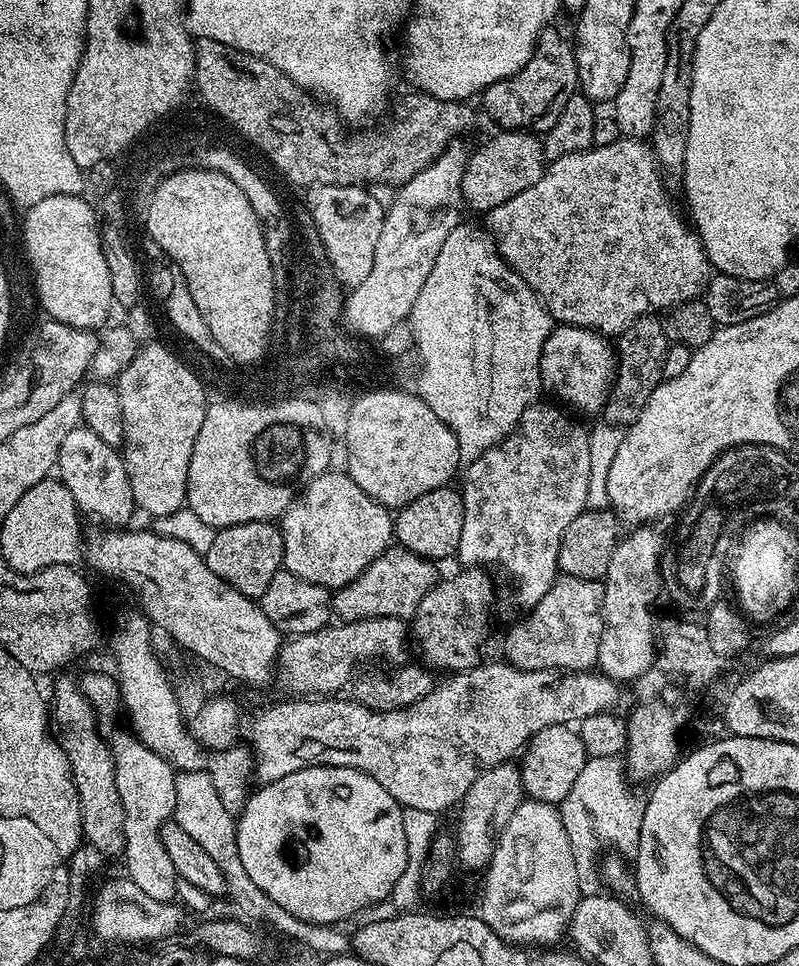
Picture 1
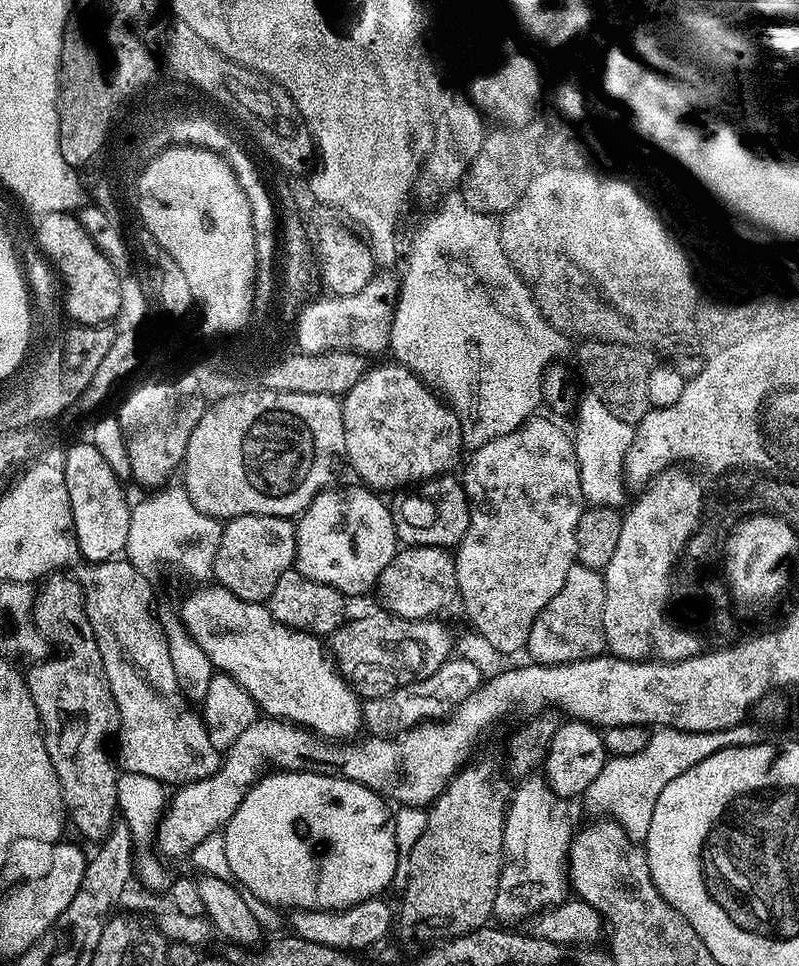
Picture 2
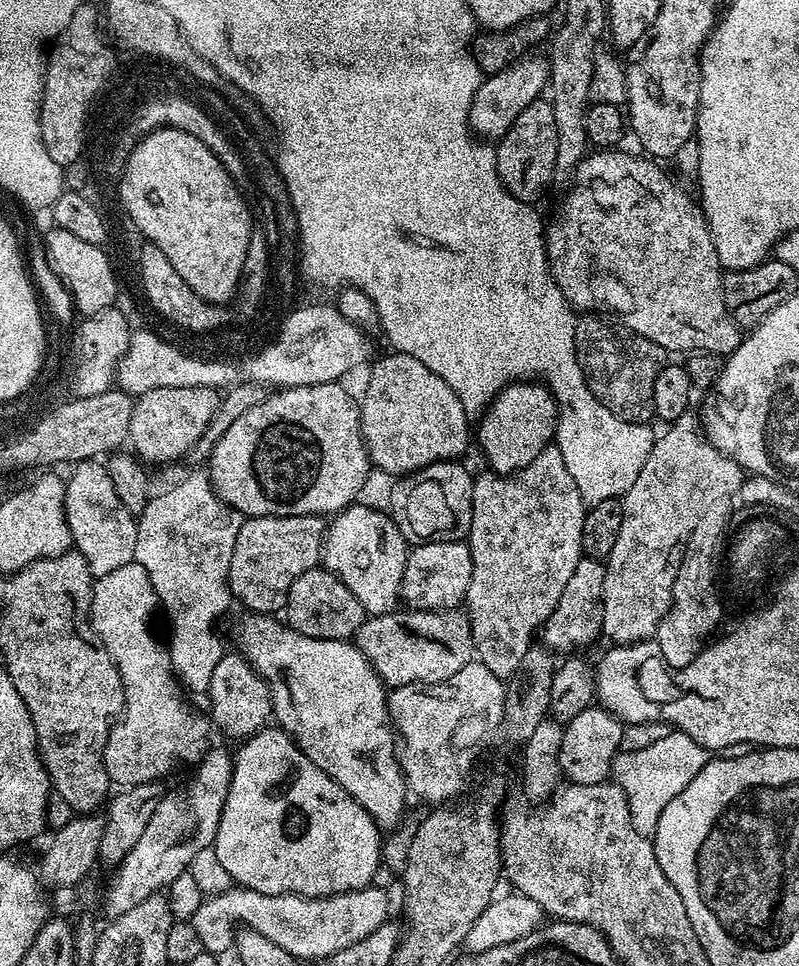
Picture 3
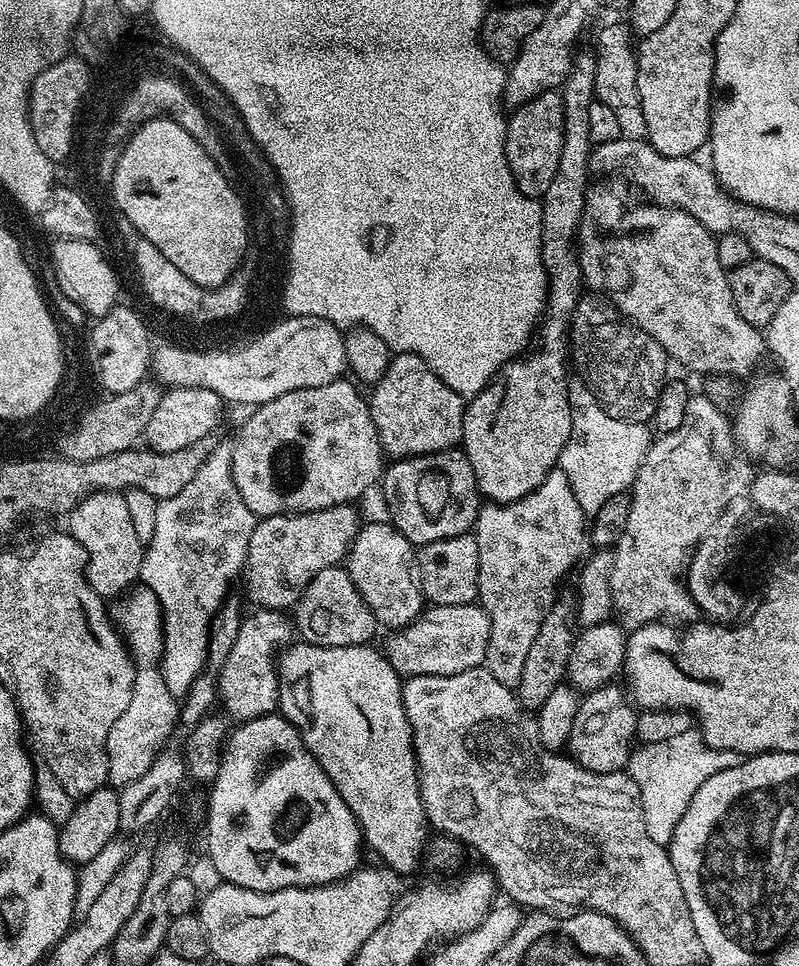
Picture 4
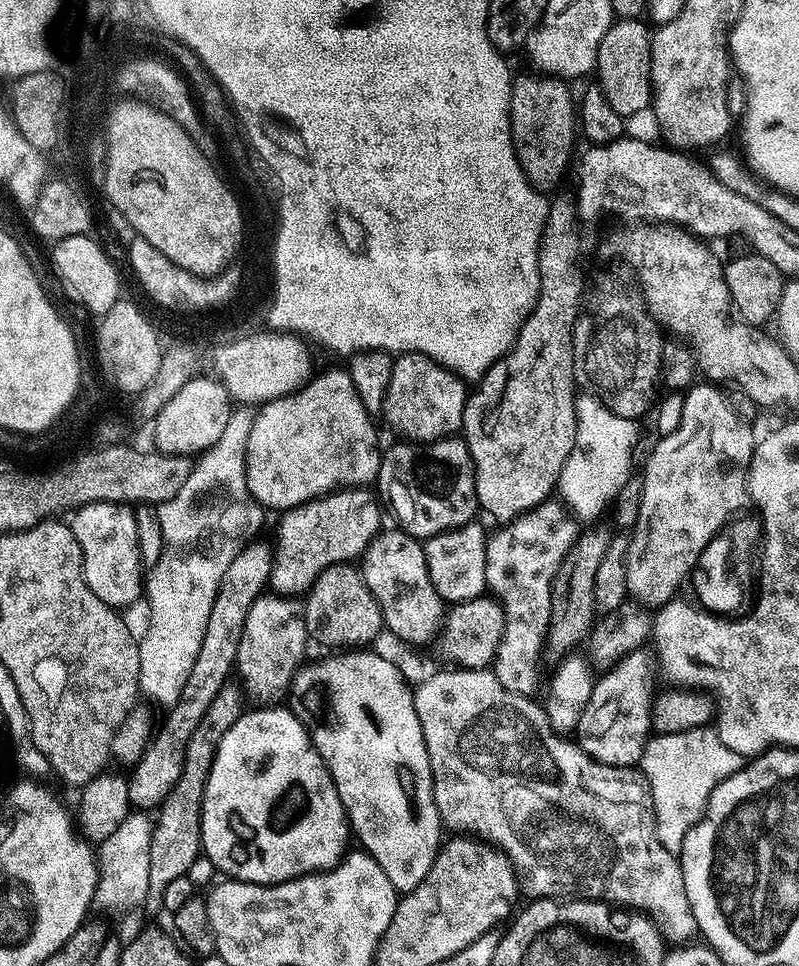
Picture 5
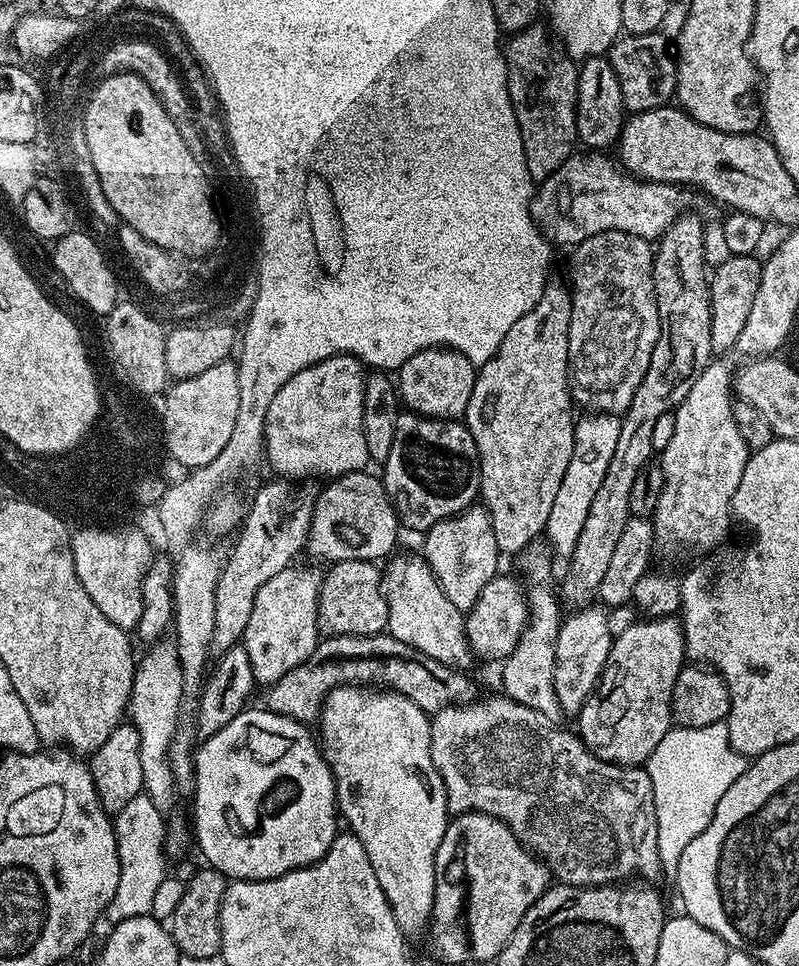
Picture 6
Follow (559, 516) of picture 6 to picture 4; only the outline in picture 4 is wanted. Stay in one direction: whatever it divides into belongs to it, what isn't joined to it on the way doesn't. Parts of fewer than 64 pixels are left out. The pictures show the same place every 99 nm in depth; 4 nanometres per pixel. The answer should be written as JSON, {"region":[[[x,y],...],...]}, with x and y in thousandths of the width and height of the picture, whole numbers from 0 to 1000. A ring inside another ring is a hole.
{"region":[[[725,391],[711,394],[711,411],[713,412],[713,453],[706,463],[705,475],[716,480],[726,480],[726,497],[716,497],[718,516],[723,516],[723,524],[733,532],[753,528],[761,517],[768,511],[786,509],[806,477],[819,454],[819,447],[811,439],[795,439],[768,433],[758,429],[758,424],[748,416],[748,412],[735,398]]]}

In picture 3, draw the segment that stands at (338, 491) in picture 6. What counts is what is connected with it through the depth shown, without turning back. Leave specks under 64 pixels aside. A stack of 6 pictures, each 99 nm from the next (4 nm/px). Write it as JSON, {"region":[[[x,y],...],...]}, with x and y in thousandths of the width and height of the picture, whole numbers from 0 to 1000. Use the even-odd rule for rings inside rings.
{"region":[[[318,534],[307,537],[298,551],[298,561],[293,563],[293,578],[288,580],[285,606],[292,618],[307,625],[315,636],[345,636],[360,624],[363,609],[383,590],[402,583],[406,569],[406,552],[408,538],[406,534]]]}

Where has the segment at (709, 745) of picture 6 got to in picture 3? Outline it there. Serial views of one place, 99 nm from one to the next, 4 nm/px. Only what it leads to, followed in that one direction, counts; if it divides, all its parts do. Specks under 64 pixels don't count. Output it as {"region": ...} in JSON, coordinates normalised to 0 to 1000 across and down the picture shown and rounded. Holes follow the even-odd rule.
{"region":[[[842,756],[834,764],[809,772],[809,776],[772,778],[766,790],[765,806],[783,822],[793,855],[805,865],[820,865],[824,849],[829,847],[834,834],[839,834],[839,830],[844,830],[844,826],[849,826],[864,810],[869,810],[872,801],[886,792],[887,786],[887,775],[850,756]]]}

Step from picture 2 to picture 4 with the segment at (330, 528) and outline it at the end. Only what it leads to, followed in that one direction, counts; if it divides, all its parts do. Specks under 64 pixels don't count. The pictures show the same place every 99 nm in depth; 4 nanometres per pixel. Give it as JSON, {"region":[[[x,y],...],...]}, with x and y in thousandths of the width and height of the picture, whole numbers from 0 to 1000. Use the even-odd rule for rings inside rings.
{"region":[[[489,540],[482,542],[457,541],[451,552],[441,558],[441,564],[436,567],[433,587],[443,607],[453,615],[458,627],[468,636],[472,647],[486,649],[486,652],[506,650],[514,642],[526,641],[533,629],[531,614],[527,613],[522,593],[518,591],[518,565]]]}

